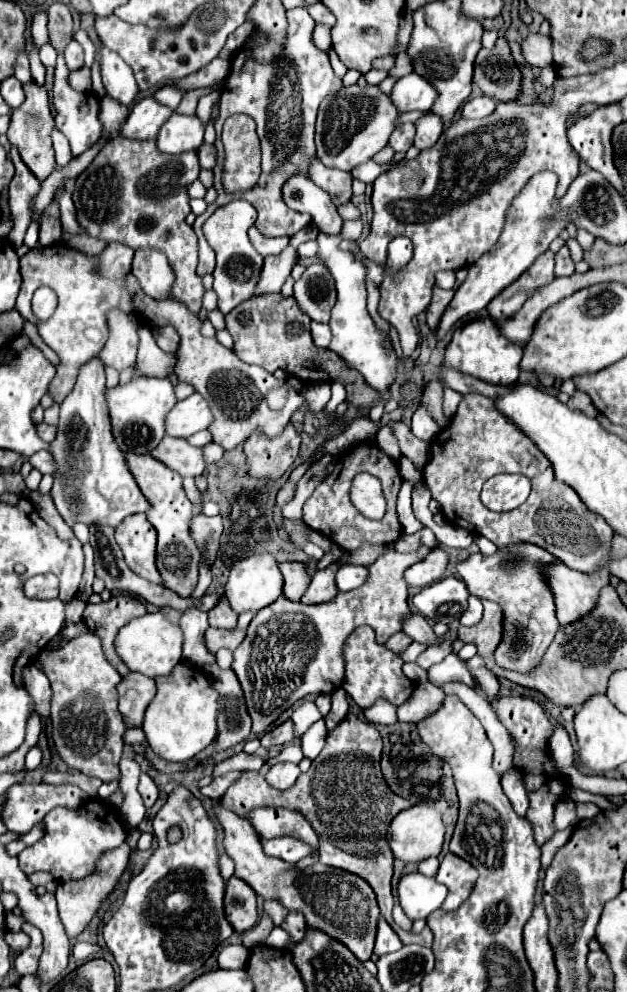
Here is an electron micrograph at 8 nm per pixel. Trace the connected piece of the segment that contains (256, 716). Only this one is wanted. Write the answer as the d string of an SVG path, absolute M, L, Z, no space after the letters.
M421 547L419 555L403 555L397 551L387 551L373 565L369 565L369 579L365 581L365 585L349 593L339 593L329 603L305 605L305 603L293 603L285 597L279 597L277 601L273 601L273 605L267 605L265 609L261 609L261 613L253 617L245 639L235 649L235 661L233 661L233 671L245 691L247 711L253 719L253 733L263 733L287 707L291 707L295 701L303 699L305 695L333 693L335 689L341 687L341 679L345 671L345 661L341 655L343 643L353 633L353 629L361 625L373 627L379 643L385 643L393 633L401 631L401 619L411 613L407 607L407 585L405 585L403 573L413 563L425 559L427 553L429 553L427 547Z

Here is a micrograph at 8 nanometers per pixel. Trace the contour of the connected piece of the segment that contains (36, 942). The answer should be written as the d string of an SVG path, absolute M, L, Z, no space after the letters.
M25 931L31 937L31 945L27 949L23 949L23 953L17 955L15 959L15 971L19 975L27 975L27 973L35 973L37 965L39 965L39 957L41 957L41 937L37 935L39 931Z

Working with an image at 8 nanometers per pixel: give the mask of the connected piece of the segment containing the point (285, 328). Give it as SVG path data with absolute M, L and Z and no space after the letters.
M279 293L251 297L249 301L233 309L233 313L227 313L225 321L227 321L227 331L235 341L235 355L241 361L255 363L269 373L281 369L289 375L295 375L307 385L319 381L329 381L329 383L343 381L347 391L347 401L357 409L369 409L375 403L375 399L379 399L379 393L373 387L369 387L361 377L361 373L357 373L347 361L341 361L341 357L337 357L337 353L329 349L317 349L313 345L309 331L311 319L305 313L301 313L293 297L283 297Z

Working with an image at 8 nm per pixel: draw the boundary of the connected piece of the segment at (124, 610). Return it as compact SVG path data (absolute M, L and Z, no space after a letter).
M113 595L109 601L103 601L99 605L89 603L85 607L85 613L83 613L85 625L93 633L97 633L97 637L101 639L105 659L111 661L111 665L121 675L129 673L129 669L119 663L117 653L113 649L113 639L125 623L129 623L133 617L141 617L145 613L147 613L147 609L145 609L143 601L137 601L137 597L125 597L125 595Z

